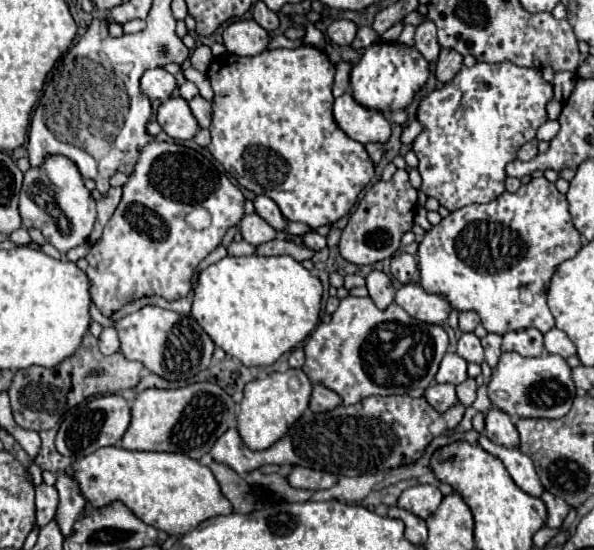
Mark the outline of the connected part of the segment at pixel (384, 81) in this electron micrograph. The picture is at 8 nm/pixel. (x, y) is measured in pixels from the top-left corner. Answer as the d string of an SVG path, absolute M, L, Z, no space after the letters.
M375 43L365 49L363 57L351 71L351 87L353 87L353 97L377 111L395 111L395 109L405 109L411 101L413 95L425 85L429 77L429 63L421 53L417 53L415 47L405 47L399 43Z

